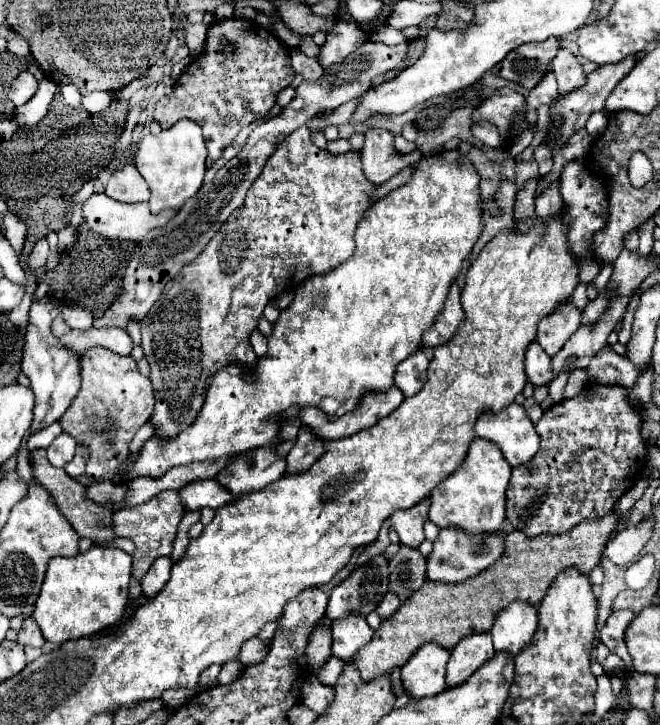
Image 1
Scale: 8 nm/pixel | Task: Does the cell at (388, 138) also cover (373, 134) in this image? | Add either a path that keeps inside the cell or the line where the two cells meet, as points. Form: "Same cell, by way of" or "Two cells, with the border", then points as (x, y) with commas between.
Same cell, by way of (381, 143)

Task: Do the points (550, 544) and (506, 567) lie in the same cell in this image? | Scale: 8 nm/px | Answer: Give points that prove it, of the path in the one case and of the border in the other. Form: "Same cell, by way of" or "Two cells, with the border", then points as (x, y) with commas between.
Same cell, by way of (530, 564)

